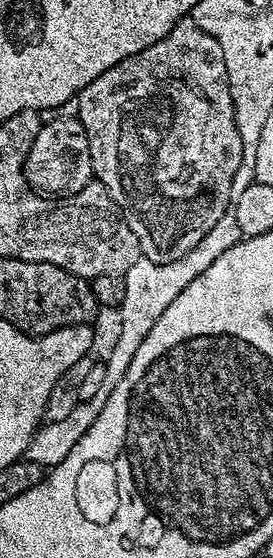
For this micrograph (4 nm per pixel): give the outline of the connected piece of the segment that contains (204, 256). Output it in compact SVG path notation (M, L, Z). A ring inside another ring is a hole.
M226 211L223 215L219 215L219 219L215 219L215 227L211 227L211 231L207 231L207 235L203 235L203 239L199 239L197 246L191 251L187 251L187 255L183 255L171 263L155 263L142 256L138 257L135 263L131 263L129 270L123 274L125 290L123 291L123 303L119 307L121 330L118 331L117 338L113 341L113 350L110 351L109 358L104 358L103 383L91 399L78 402L66 419L44 422L36 430L25 449L24 458L26 460L37 464L42 469L50 469L70 454L71 448L75 447L75 443L82 438L88 427L91 427L91 423L98 418L100 411L103 411L103 407L106 406L111 391L115 391L119 379L123 379L123 375L127 375L127 367L131 367L131 359L135 355L135 351L139 351L139 343L143 343L143 339L147 339L147 331L151 331L151 327L155 327L159 315L163 315L163 311L167 311L167 307L171 307L171 303L175 303L179 291L183 291L183 287L187 287L187 283L191 283L196 277L203 275L203 271L207 271L207 267L211 267L211 263L215 263L215 259L219 259L219 255L223 255L223 251L235 247L235 243L239 243L241 240L243 240L243 236L238 220L235 219L232 211Z

